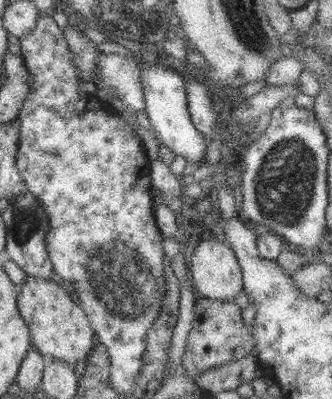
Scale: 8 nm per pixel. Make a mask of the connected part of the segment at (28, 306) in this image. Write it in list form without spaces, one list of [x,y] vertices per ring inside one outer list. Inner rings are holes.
[[[25,275],[18,289],[18,310],[31,330],[34,348],[43,357],[61,360],[73,367],[86,359],[95,344],[95,335],[84,310],[71,299],[66,288],[53,280]]]

